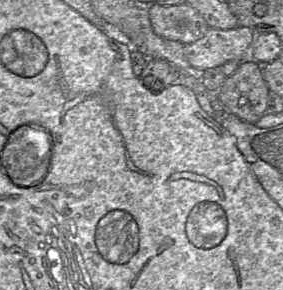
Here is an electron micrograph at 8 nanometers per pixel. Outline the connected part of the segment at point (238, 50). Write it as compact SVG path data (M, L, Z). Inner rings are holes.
M242 26L228 30L209 28L202 38L184 45L191 72L201 73L230 60L242 61L250 57L256 35L250 28Z

